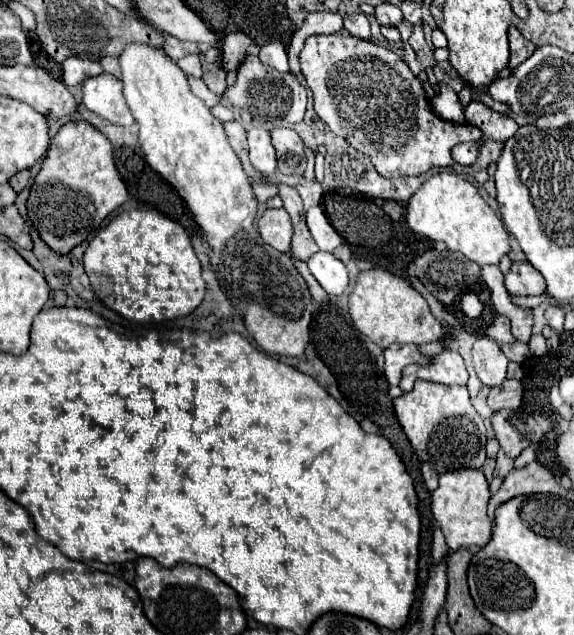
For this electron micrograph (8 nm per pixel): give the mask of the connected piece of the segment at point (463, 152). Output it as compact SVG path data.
M458 143L452 147L452 159L460 165L472 165L478 157L478 143Z

